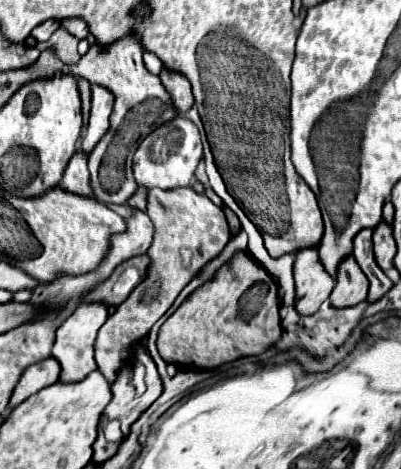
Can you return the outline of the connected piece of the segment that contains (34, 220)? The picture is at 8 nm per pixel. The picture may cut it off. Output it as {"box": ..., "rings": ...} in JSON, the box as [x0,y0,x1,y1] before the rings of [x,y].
{"box":[20,186,126,282],"rings":[[[60,186],[50,188],[46,194],[22,200],[22,216],[26,216],[26,222],[34,228],[34,236],[38,236],[44,250],[34,260],[24,260],[20,268],[38,282],[52,280],[58,272],[82,274],[96,268],[108,250],[110,236],[126,230],[124,220],[106,204],[92,196],[88,198],[68,192]]]}

